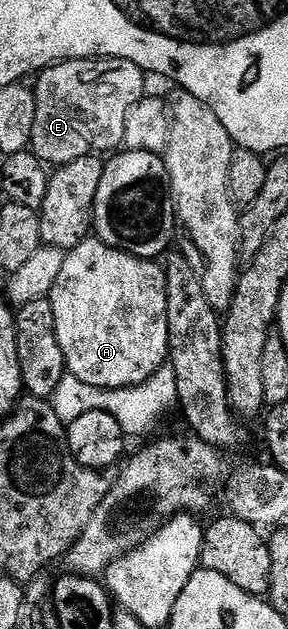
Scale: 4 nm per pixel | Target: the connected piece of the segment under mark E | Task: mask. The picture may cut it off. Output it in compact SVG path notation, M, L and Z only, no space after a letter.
M115 57L60 61L42 70L36 77L38 86L32 89L35 122L29 148L50 167L117 150L122 145L128 111L147 96L146 80L147 74L136 63Z

